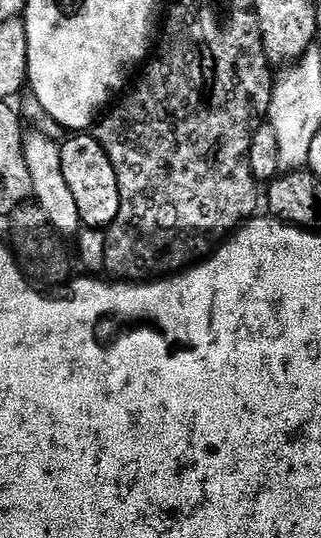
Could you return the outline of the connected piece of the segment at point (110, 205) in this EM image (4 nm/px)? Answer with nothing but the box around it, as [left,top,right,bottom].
[61,132,120,228]

